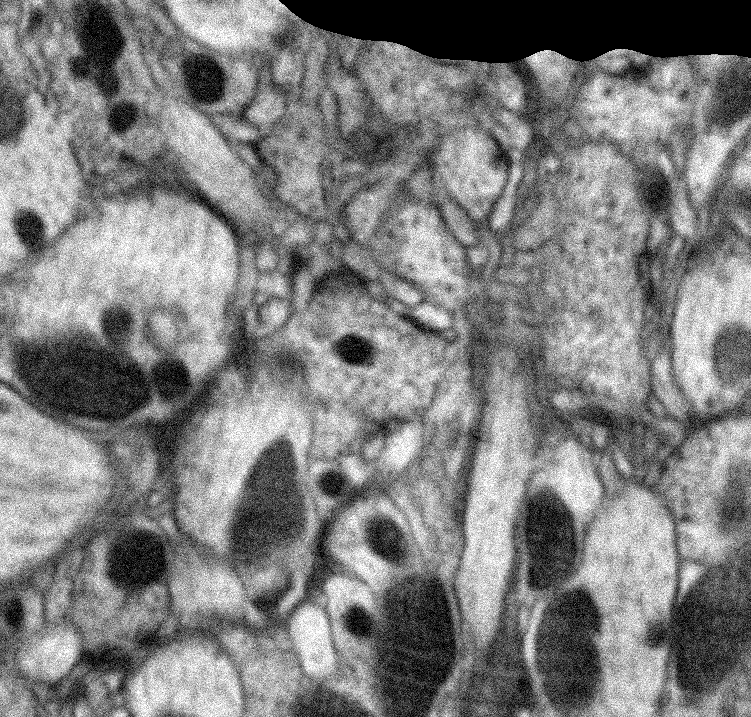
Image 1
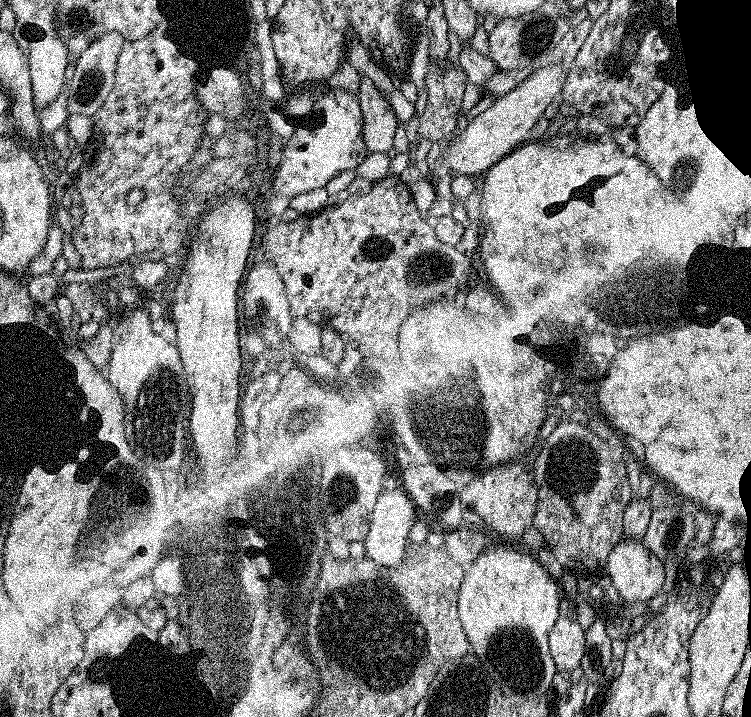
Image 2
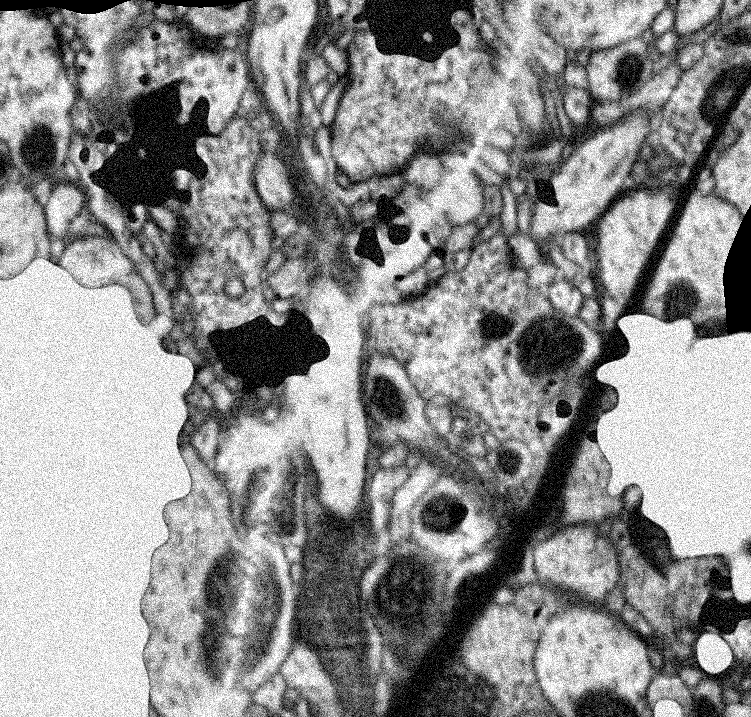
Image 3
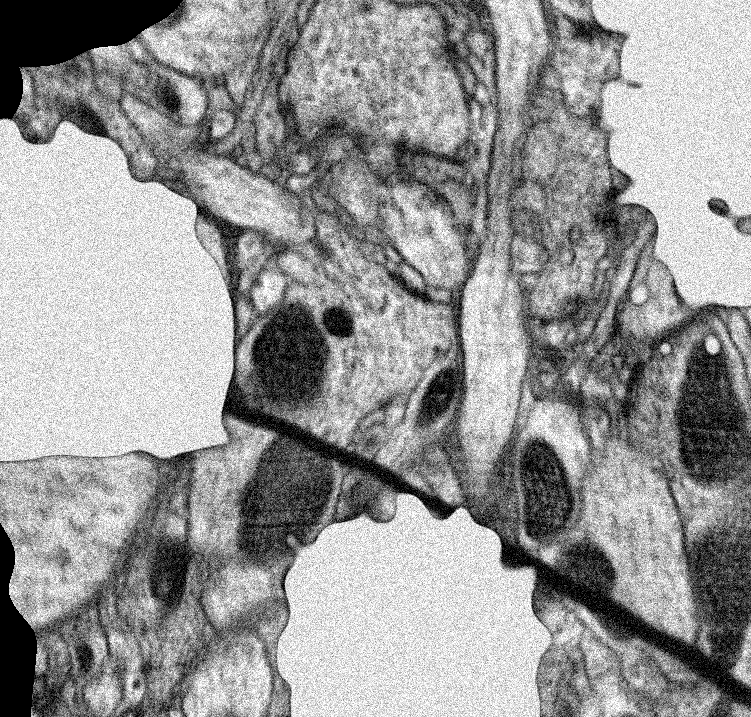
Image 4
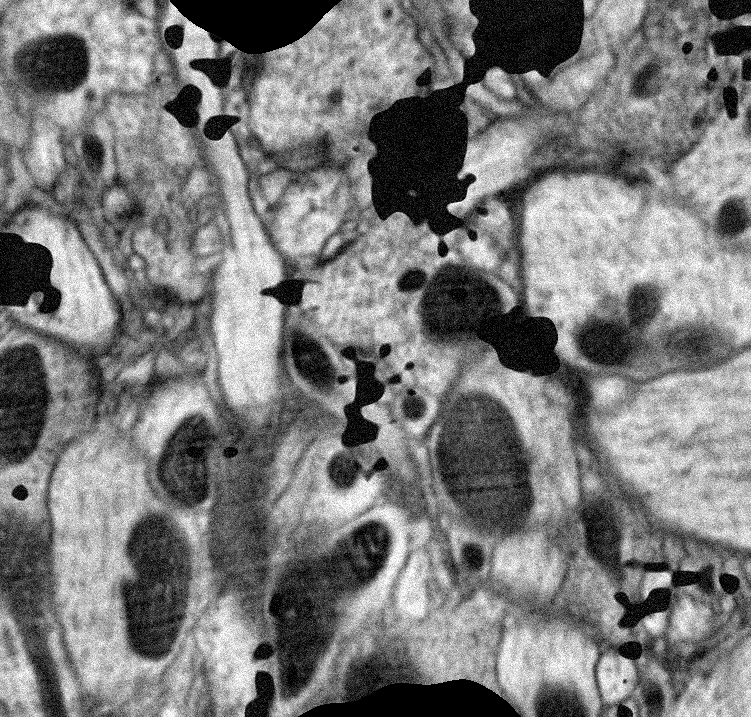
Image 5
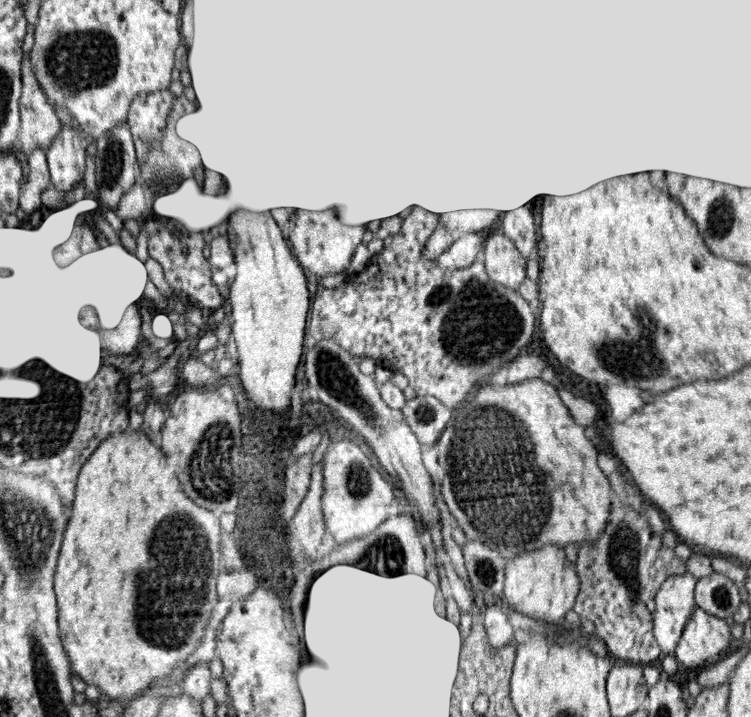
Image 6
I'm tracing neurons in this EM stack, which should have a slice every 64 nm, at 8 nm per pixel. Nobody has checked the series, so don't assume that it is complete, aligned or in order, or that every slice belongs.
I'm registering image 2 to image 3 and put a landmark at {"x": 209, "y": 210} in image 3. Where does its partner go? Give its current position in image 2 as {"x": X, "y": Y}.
{"x": 125, "y": 118}

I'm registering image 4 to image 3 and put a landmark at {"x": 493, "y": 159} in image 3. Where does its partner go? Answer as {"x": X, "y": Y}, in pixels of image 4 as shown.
{"x": 310, "y": 158}

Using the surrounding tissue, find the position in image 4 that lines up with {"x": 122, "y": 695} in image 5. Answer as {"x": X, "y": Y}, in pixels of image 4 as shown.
{"x": 668, "y": 668}

